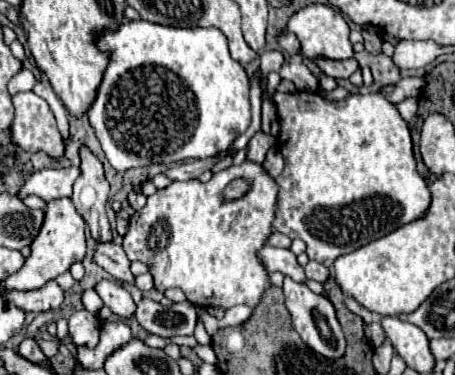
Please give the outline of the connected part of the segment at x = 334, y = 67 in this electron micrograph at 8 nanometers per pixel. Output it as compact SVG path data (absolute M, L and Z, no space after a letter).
M319 59L317 67L333 79L349 79L357 69L359 63L355 59L347 59L347 61L329 61L329 59Z

